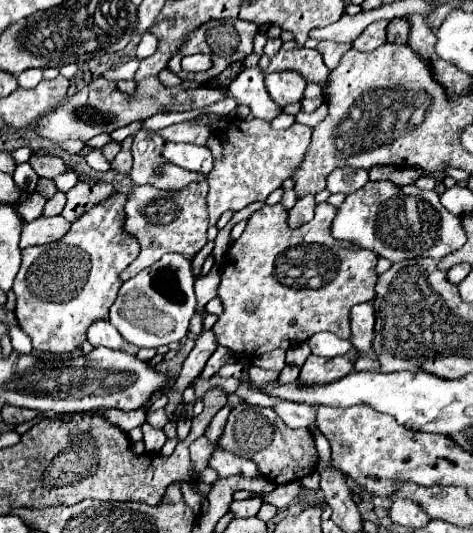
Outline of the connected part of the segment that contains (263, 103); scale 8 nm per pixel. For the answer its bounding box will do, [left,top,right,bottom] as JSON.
[228,67,282,121]

